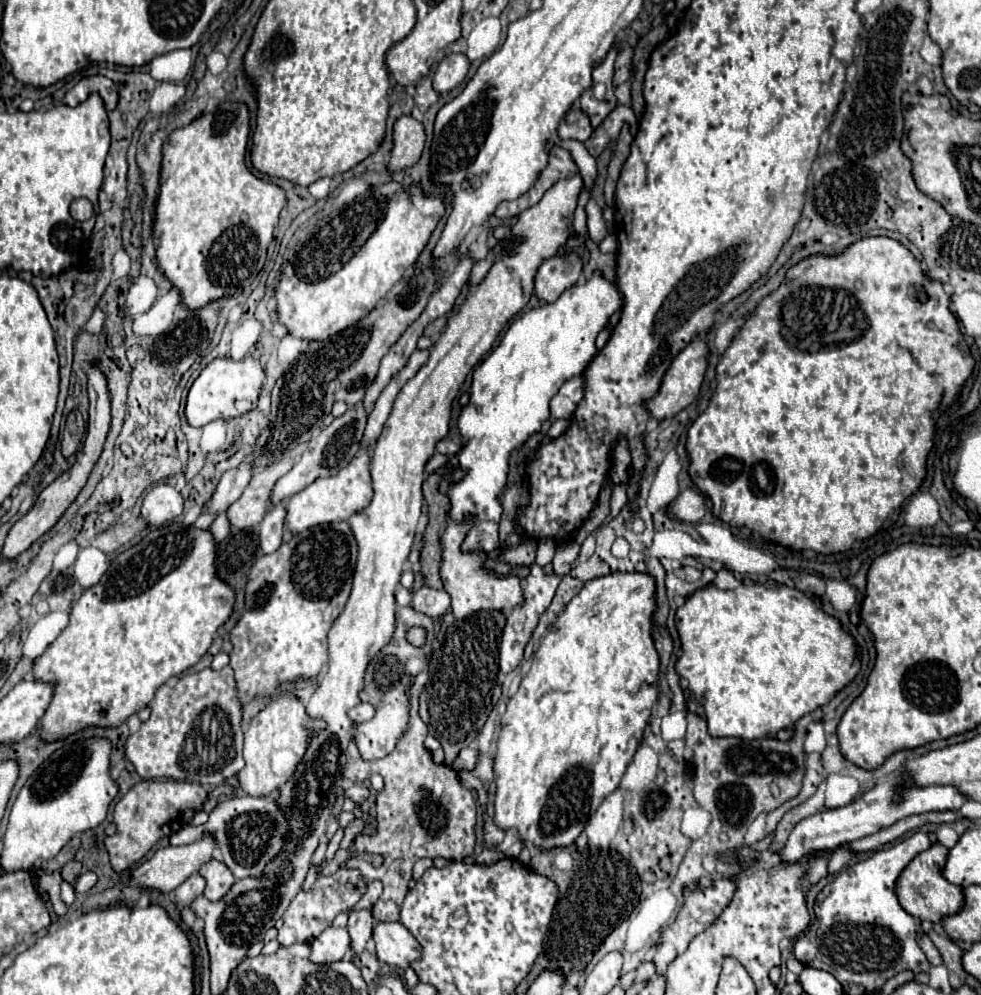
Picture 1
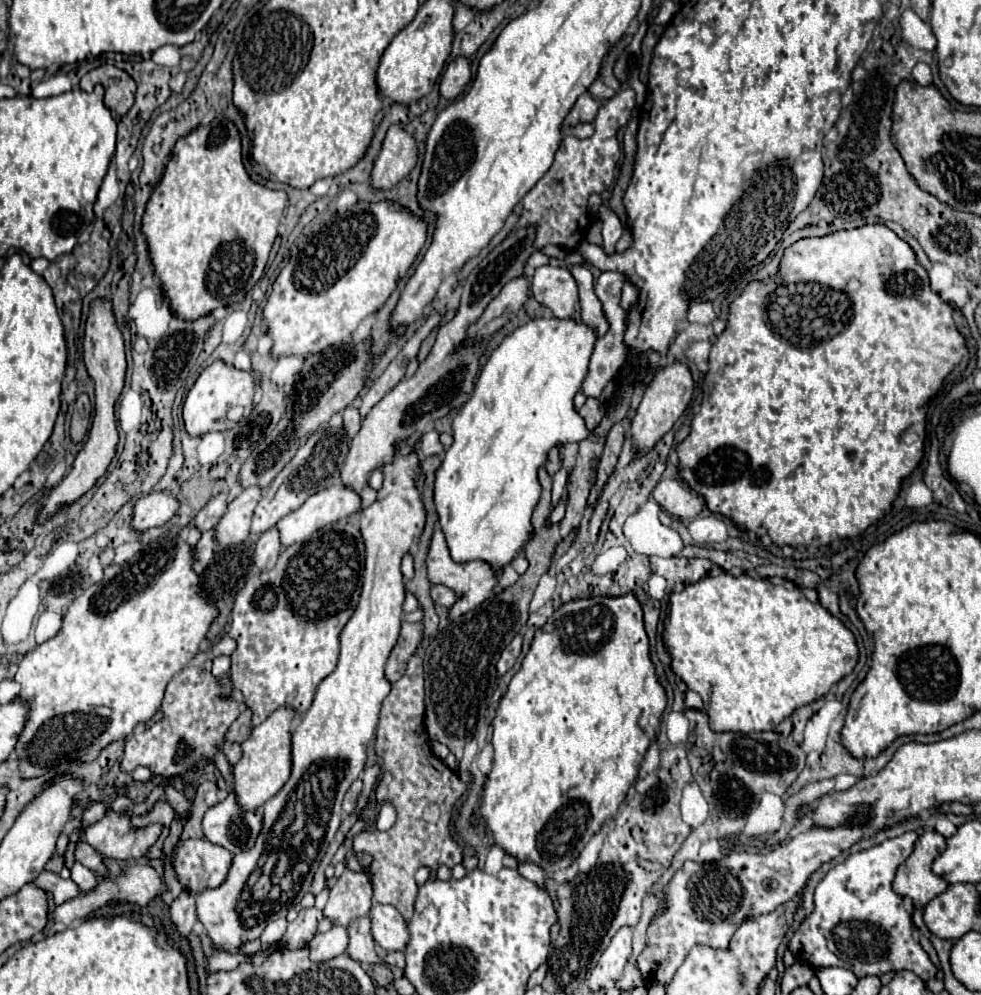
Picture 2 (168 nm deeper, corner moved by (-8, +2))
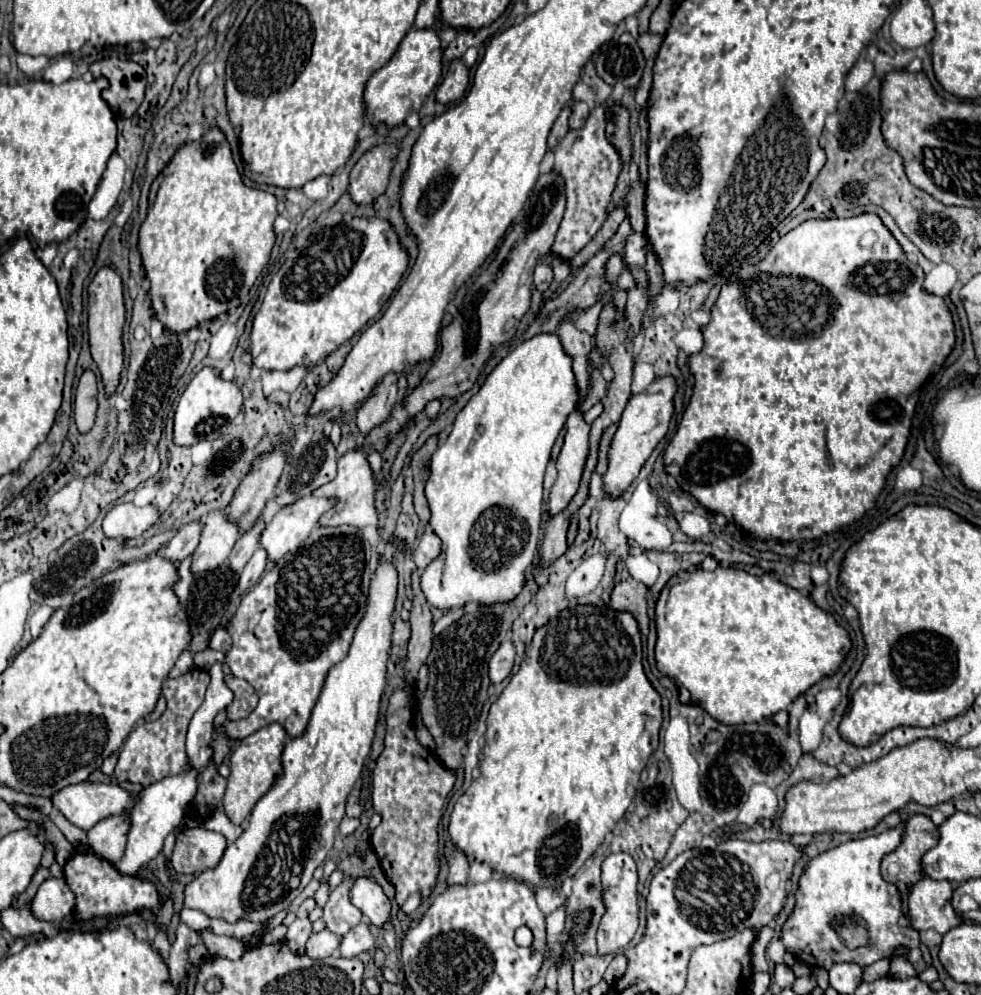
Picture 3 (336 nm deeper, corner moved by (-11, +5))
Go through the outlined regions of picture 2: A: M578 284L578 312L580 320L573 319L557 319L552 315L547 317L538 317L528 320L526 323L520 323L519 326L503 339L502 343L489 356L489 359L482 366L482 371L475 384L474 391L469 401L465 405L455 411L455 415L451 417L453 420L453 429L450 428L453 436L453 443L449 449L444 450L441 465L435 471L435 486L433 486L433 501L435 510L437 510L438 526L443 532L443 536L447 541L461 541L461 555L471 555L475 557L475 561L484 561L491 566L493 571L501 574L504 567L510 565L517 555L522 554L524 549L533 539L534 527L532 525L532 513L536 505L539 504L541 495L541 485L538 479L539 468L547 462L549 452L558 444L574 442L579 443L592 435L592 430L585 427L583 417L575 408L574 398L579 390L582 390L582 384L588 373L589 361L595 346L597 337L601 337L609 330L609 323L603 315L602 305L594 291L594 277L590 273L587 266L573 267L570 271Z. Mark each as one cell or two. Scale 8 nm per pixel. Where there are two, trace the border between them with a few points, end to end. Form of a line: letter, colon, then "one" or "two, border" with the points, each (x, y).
A: two, border (580, 320), (588, 324), (598, 335)

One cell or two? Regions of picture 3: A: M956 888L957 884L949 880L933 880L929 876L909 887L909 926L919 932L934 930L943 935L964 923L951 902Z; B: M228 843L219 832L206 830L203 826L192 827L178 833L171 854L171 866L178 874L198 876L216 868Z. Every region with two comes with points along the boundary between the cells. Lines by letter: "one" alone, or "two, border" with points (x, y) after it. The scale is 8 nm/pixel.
A: one
B: one

